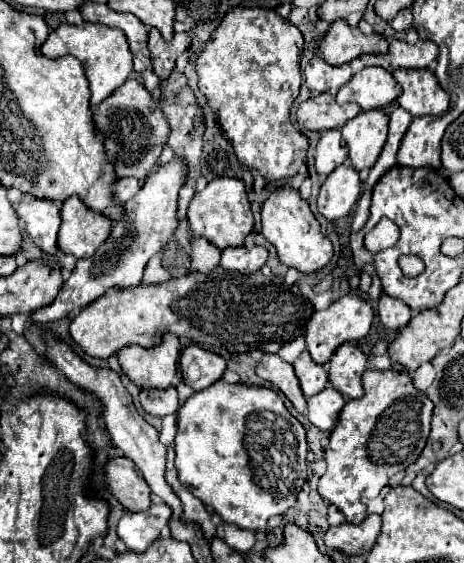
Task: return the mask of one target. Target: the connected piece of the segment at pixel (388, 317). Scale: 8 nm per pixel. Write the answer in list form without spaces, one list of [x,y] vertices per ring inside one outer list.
[[[379,296],[379,318],[387,328],[399,330],[411,320],[411,308],[393,296]]]

